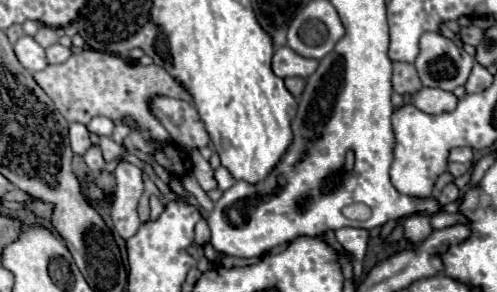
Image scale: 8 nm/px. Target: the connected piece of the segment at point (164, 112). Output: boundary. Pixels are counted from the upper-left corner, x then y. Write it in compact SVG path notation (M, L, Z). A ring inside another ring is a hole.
M156 97L152 101L152 113L166 127L174 143L186 145L190 149L202 149L210 145L208 131L204 129L204 123L200 121L200 115L192 103L170 97Z

